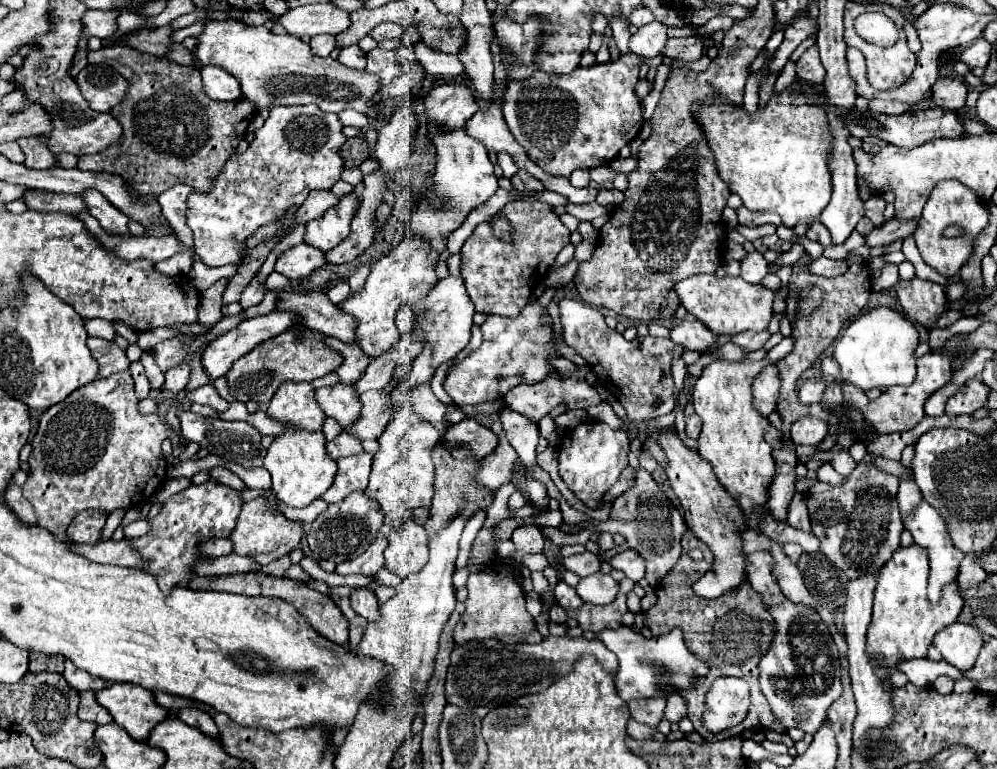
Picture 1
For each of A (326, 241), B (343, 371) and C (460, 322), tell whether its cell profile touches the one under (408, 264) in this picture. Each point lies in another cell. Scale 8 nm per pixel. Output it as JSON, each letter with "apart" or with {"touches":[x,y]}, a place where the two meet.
{"A":"apart","B":{"touches":[362,350]},"C":{"touches":[430,288]}}

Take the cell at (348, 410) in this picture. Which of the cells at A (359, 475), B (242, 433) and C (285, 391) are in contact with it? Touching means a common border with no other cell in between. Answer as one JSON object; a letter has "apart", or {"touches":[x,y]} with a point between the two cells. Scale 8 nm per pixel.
{"A":"apart","B":"apart","C":{"touches":[318,403]}}

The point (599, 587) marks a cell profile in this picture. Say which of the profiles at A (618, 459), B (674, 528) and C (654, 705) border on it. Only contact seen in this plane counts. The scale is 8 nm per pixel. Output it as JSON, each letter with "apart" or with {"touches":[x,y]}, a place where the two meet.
{"A":"apart","B":"apart","C":"apart"}

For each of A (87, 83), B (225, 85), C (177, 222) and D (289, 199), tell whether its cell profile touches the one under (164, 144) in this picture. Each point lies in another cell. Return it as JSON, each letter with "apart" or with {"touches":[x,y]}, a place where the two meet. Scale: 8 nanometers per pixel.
{"A":{"touches":[120,73]},"B":{"touches":[206,92]},"C":{"touches":[175,185]},"D":{"touches":[216,178]}}

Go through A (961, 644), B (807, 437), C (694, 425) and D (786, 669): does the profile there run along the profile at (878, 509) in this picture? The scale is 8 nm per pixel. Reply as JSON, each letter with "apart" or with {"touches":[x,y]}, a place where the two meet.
{"A":"apart","B":"apart","C":"apart","D":"apart"}

